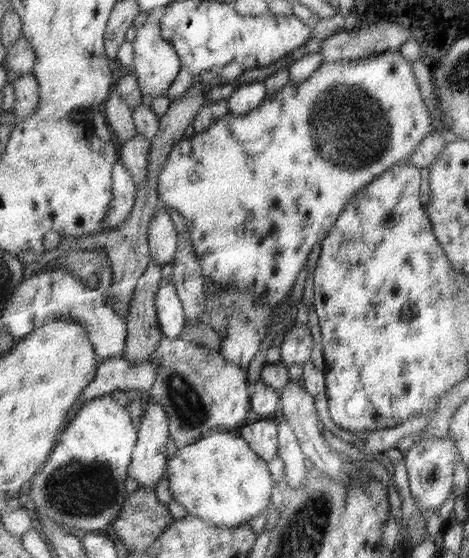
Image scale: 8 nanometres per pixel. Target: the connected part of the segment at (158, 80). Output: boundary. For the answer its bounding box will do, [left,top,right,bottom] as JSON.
[131,21,182,100]

